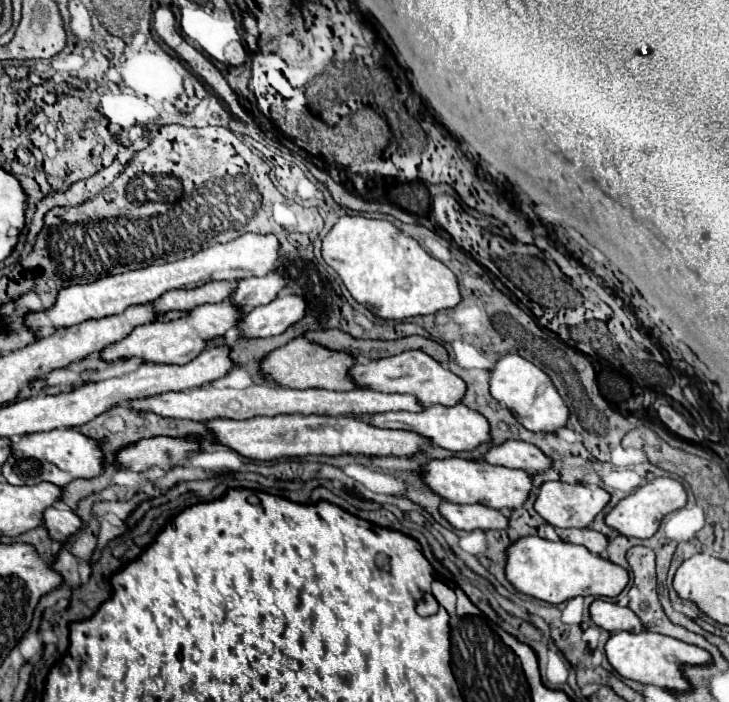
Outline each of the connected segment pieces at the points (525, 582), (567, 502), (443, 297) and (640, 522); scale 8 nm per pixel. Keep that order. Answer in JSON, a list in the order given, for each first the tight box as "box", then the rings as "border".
[{"box":[506,536,630,604],"border":[[[538,536],[520,538],[508,548],[506,578],[516,590],[550,604],[564,604],[576,596],[616,598],[630,582],[626,568],[592,554],[588,548],[570,542],[550,542]]]},{"box":[534,482,610,528],"border":[[[546,482],[538,490],[534,508],[548,524],[552,524],[556,528],[588,528],[594,522],[594,518],[606,508],[608,502],[610,502],[610,494],[600,486]]]},{"box":[322,216,462,320],"border":[[[342,216],[322,240],[322,256],[340,274],[352,298],[380,318],[404,320],[454,308],[462,302],[456,274],[388,220]]]},{"box":[606,478,688,538],"border":[[[656,478],[656,480],[640,486],[628,498],[620,500],[620,504],[616,508],[612,508],[612,512],[606,516],[606,524],[624,536],[652,538],[658,532],[664,516],[668,516],[674,510],[684,508],[686,502],[688,502],[688,494],[686,494],[682,482],[678,482],[674,478]]]}]

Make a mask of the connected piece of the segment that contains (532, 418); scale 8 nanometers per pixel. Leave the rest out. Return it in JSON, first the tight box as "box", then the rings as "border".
{"box":[490,354,570,432],"border":[[[508,354],[498,360],[490,376],[490,390],[492,396],[500,404],[510,408],[518,422],[532,432],[556,432],[564,428],[570,420],[570,410],[562,396],[558,394],[556,386],[552,384],[550,376],[518,354]]]}

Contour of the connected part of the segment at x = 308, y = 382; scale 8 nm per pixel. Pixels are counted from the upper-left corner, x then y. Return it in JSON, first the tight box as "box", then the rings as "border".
{"box":[262,336,358,390],"border":[[[300,336],[274,350],[264,362],[262,370],[280,386],[286,388],[326,388],[326,390],[354,390],[358,388],[354,378],[350,376],[352,366],[356,366],[356,358],[344,350],[328,350],[308,338]]]}

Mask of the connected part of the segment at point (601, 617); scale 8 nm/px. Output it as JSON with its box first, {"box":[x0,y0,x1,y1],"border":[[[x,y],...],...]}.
{"box":[590,600,644,634],"border":[[[594,600],[590,606],[590,616],[600,628],[604,628],[612,634],[624,632],[624,630],[626,632],[642,632],[644,630],[644,624],[630,608],[622,608],[608,600]]]}

